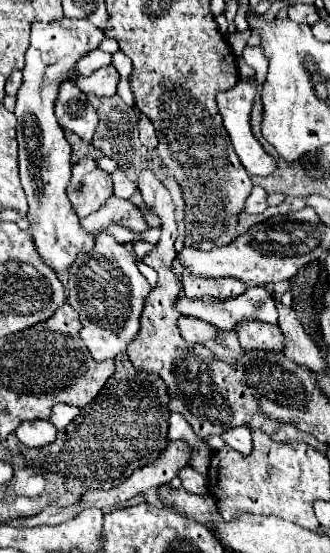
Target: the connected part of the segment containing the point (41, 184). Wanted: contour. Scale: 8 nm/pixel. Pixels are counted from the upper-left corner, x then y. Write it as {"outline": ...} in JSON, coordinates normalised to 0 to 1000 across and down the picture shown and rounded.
{"outline":[[[206,34],[164,42],[121,42],[97,45],[97,71],[79,92],[79,121],[73,121],[73,154],[55,168],[48,186],[48,212],[55,212],[55,280],[61,280],[61,327],[85,356],[85,385],[79,396],[91,403],[91,429],[109,443],[115,461],[127,472],[164,490],[182,494],[218,479],[236,458],[273,454],[285,447],[285,432],[306,421],[333,421],[364,439],[448,438],[473,441],[488,416],[458,412],[442,420],[403,420],[367,407],[333,405],[297,421],[242,421],[242,396],[206,374],[200,335],[218,309],[212,298],[212,259],[194,248],[170,212],[164,212],[164,183],[188,143],[218,139],[218,125],[230,110],[297,89],[315,60],[255,34]]]}

